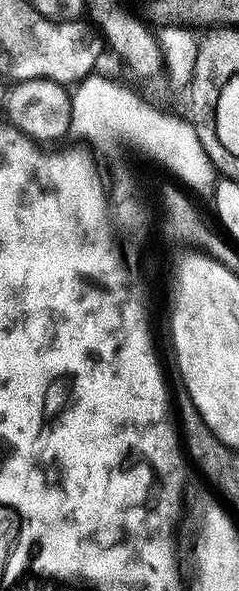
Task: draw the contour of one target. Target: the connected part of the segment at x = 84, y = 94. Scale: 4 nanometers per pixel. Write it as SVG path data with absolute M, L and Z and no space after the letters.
M91 72L73 88L69 138L85 141L100 157L102 154L116 155L120 149L149 156L180 179L183 186L190 185L200 193L209 194L218 174L204 151L199 128L197 131L190 122L158 109L134 90L99 73Z

